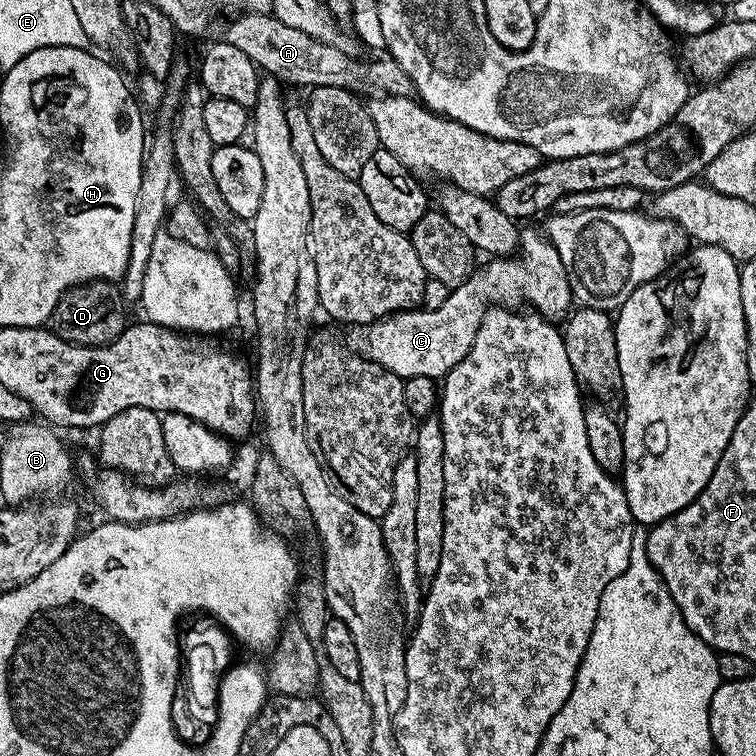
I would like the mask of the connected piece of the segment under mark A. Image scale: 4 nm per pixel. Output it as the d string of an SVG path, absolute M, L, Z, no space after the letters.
M245 11L238 16L240 17L227 26L222 36L223 41L242 50L263 73L285 85L306 86L305 88L310 90L322 86L336 86L338 89L346 89L357 94L364 93L364 90L367 93L365 95L370 98L406 97L415 93L409 75L392 57L382 56L363 64L363 59L346 55L334 46L327 46L318 39L310 38L302 30L288 26L271 13Z

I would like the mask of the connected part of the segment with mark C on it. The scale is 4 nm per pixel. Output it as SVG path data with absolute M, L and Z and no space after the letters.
M524 226L520 228L520 242L518 255L513 254L507 258L492 258L487 262L481 263L462 286L451 289L446 298L446 302L437 309L424 308L423 310L409 310L407 312L393 312L390 316L383 316L372 324L354 324L347 329L347 347L365 356L367 360L372 360L386 370L398 374L400 379L405 381L410 378L425 376L431 380L439 381L448 375L462 358L474 346L476 331L480 328L480 323L484 313L493 306L516 306L519 300L525 300L528 304L533 304L535 311L549 322L567 321L574 308L574 293L572 281L568 279L568 272L562 266L562 258L558 250L548 240L543 231L535 232L534 229Z

